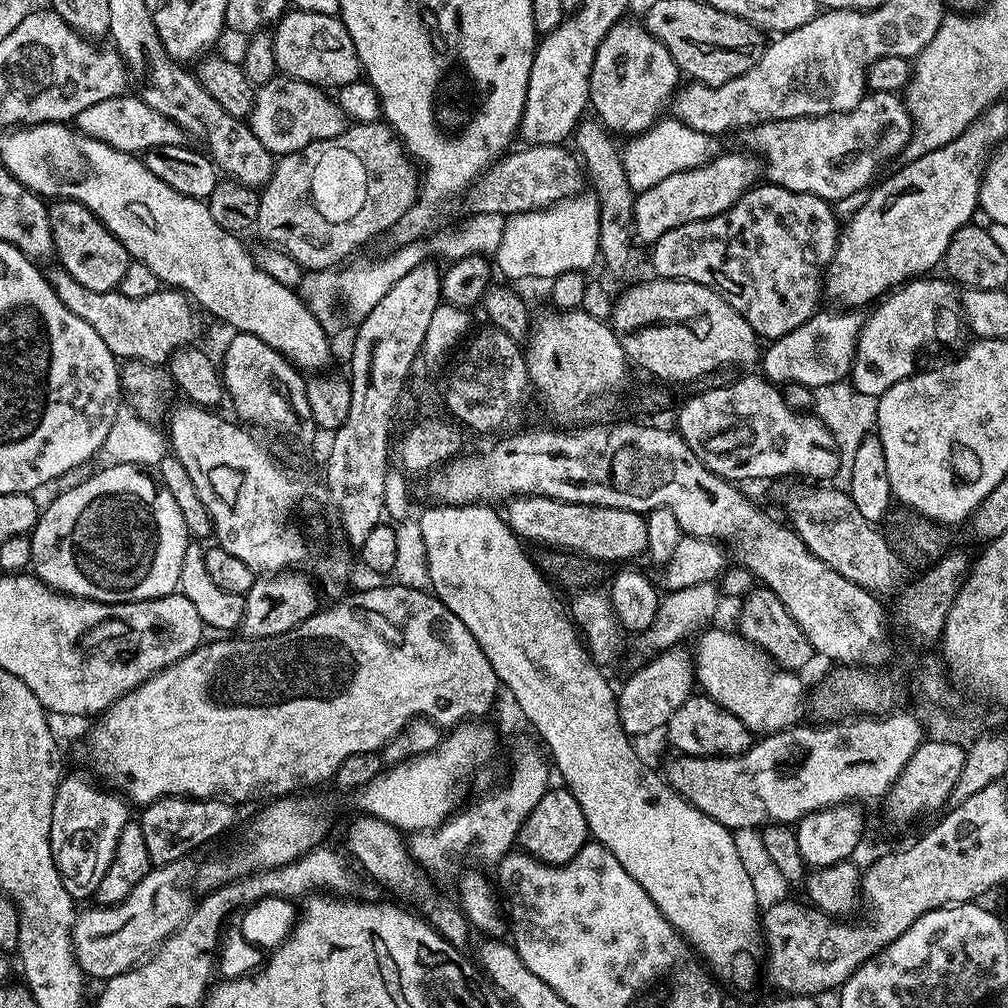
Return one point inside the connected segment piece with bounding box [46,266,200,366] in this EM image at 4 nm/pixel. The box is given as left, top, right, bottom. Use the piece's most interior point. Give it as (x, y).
(152, 329)

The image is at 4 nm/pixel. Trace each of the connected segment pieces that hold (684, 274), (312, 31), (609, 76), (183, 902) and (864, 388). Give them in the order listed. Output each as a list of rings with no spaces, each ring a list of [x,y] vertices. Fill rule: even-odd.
[[[757,183],[756,187],[750,189],[738,203],[730,206],[730,210],[705,220],[683,224],[666,234],[662,234],[662,238],[658,238],[650,248],[650,252],[652,252],[652,268],[656,271],[653,273],[665,280],[689,280],[714,290],[727,304],[734,306],[734,310],[738,310],[742,314],[742,318],[746,318],[746,322],[750,322],[750,326],[756,331],[757,337],[764,338],[764,336],[768,336],[767,339],[769,341],[774,341],[780,336],[794,331],[796,327],[802,326],[817,311],[818,305],[816,303],[822,300],[824,270],[834,258],[842,231],[841,221],[836,221],[832,208],[833,205],[829,201],[818,198],[814,194],[802,194],[794,190],[786,190],[781,184]]]
[[[288,10],[276,21],[272,37],[279,75],[325,90],[339,90],[361,79],[362,69],[358,50],[354,50],[354,38],[350,38],[350,30],[346,30],[339,15]]]
[[[628,18],[621,20],[610,30],[610,34],[606,34],[606,38],[602,38],[602,46],[598,46],[598,54],[594,54],[594,70],[590,74],[588,91],[591,111],[597,112],[593,113],[600,123],[613,134],[621,132],[624,138],[639,136],[661,119],[663,112],[660,111],[669,107],[682,80],[680,68],[674,58],[670,58],[670,50],[666,50],[666,46],[662,46],[662,42],[658,42],[658,38],[654,38],[643,23],[631,24],[630,21]]]
[[[185,858],[175,860],[172,864],[162,864],[148,869],[146,878],[130,890],[130,894],[115,906],[91,906],[85,912],[81,911],[72,924],[72,949],[76,955],[76,961],[80,964],[80,969],[85,977],[105,982],[114,978],[115,975],[130,971],[137,964],[142,964],[152,956],[160,944],[166,942],[168,938],[191,914],[194,907],[194,897],[188,887],[194,884],[194,864],[192,868],[191,859]]]
[[[913,278],[901,284],[899,288],[887,293],[871,309],[872,313],[867,313],[857,340],[857,350],[850,373],[850,383],[857,392],[880,397],[886,394],[886,390],[903,385],[917,371],[916,355],[927,344],[934,343],[940,332],[956,332],[960,326],[962,328],[961,293],[957,285],[947,278],[928,279],[932,278]]]

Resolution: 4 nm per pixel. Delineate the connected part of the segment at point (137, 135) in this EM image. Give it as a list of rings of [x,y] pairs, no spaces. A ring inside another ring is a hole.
[[[132,95],[106,98],[106,102],[94,102],[94,106],[86,106],[86,110],[76,116],[74,126],[90,138],[98,138],[98,142],[114,146],[114,150],[133,154],[147,154],[150,149],[158,146],[178,146],[185,143],[186,133],[178,125],[170,122],[170,118],[158,114],[158,110],[146,106],[139,95]]]

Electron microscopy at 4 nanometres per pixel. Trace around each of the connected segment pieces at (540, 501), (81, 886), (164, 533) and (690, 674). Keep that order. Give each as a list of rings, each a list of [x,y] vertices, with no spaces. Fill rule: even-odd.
[[[518,496],[507,501],[506,508],[508,525],[529,545],[546,544],[547,549],[563,550],[580,558],[589,556],[592,560],[624,560],[620,562],[632,562],[635,556],[647,553],[647,522],[638,512],[562,502],[549,496]]]
[[[65,775],[54,798],[50,846],[54,862],[62,874],[62,882],[76,902],[86,899],[87,896],[88,899],[95,897],[98,882],[102,882],[102,874],[106,874],[106,869],[114,858],[118,834],[122,834],[122,826],[130,823],[129,801],[123,795],[113,794],[99,783],[96,784],[91,784],[84,776]]]
[[[109,463],[101,472],[68,488],[65,492],[53,495],[49,506],[41,511],[40,519],[36,521],[36,527],[30,533],[32,542],[32,566],[31,571],[43,584],[49,584],[57,592],[64,592],[67,596],[77,596],[83,600],[97,600],[103,604],[125,604],[131,600],[153,600],[159,596],[170,596],[177,591],[180,575],[182,574],[182,562],[190,543],[190,533],[186,522],[182,518],[182,510],[178,510],[178,502],[174,502],[174,494],[159,479],[147,476],[149,474],[139,464],[114,464]]]
[[[672,647],[659,651],[646,666],[640,667],[617,693],[619,720],[629,737],[637,738],[667,727],[670,718],[693,695],[695,683],[695,659],[683,648]]]

